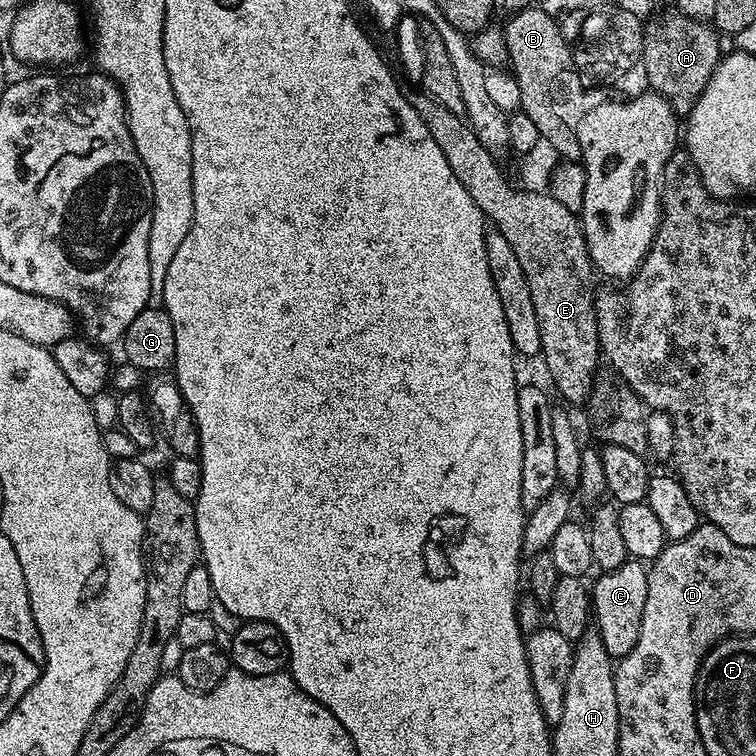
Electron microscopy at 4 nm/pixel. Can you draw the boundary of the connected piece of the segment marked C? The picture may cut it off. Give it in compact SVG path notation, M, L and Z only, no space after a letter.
M629 558L622 566L609 572L600 572L597 577L596 585L593 583L590 588L594 628L599 633L609 656L619 658L634 650L634 642L638 642L638 630L642 630L642 610L646 610L648 568L641 561Z

